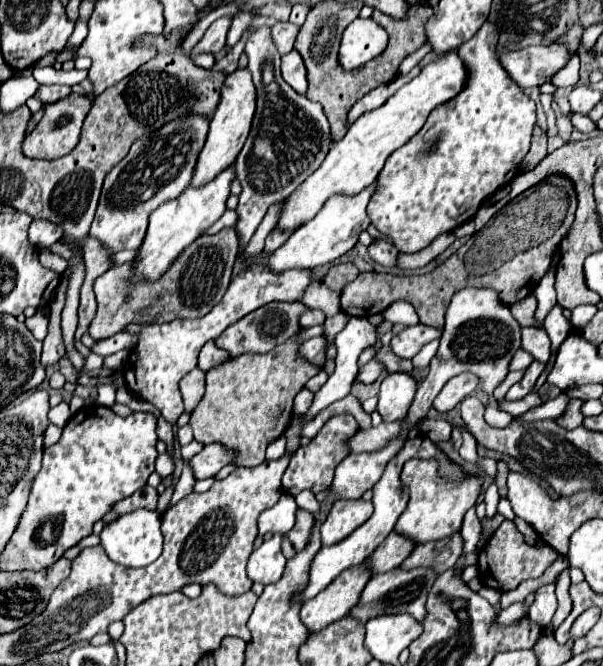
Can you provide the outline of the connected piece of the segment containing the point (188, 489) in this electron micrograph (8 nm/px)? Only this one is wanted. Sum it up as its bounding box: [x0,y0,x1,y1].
[170,459,196,505]

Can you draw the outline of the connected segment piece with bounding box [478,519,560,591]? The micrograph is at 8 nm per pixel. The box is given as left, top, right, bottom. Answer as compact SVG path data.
M504 519L504 523L492 533L484 549L480 551L478 557L478 569L480 569L480 579L484 585L500 589L500 591L510 591L516 589L524 579L540 577L560 555L544 545L544 547L528 547L524 541L524 535L516 529L516 525L510 519Z

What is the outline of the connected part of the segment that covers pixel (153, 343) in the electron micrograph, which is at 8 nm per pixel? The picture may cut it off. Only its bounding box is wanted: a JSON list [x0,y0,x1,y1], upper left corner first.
[124,265,314,427]

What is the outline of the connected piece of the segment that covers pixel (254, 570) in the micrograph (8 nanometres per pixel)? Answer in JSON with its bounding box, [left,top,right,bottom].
[248,535,286,585]

